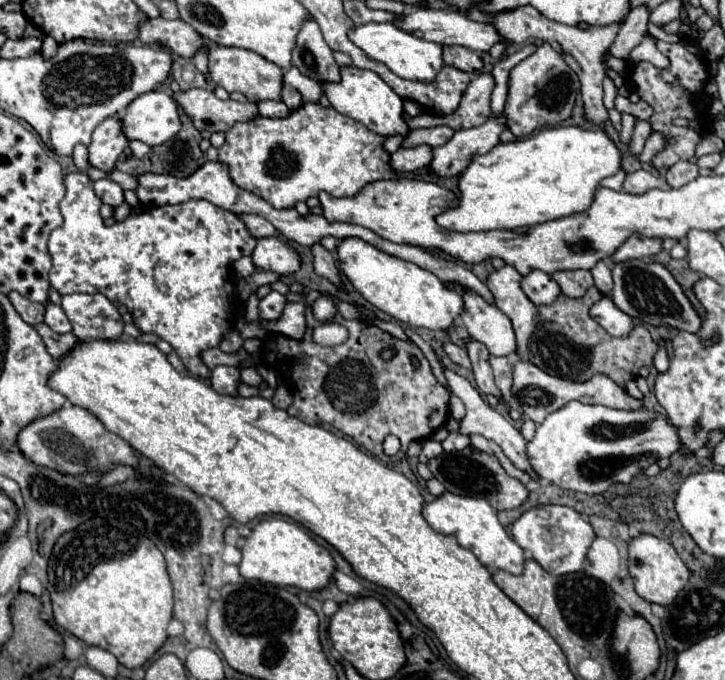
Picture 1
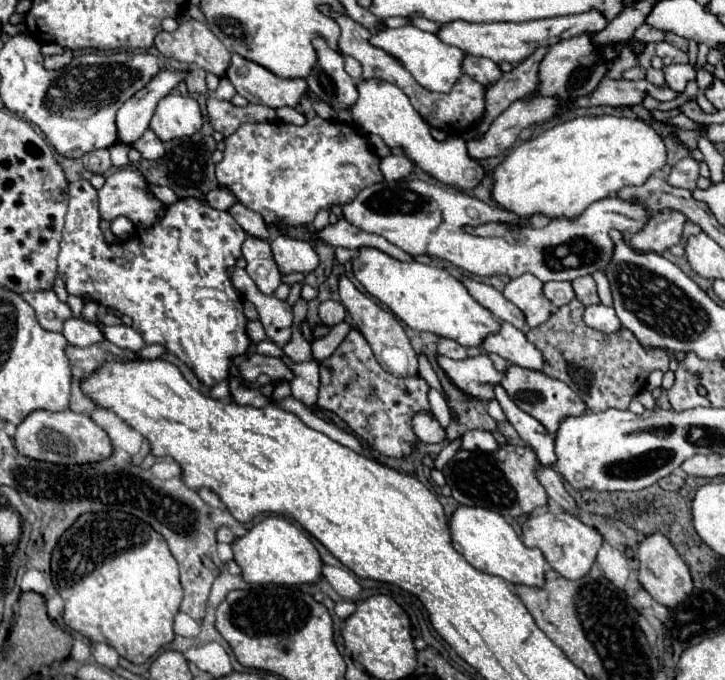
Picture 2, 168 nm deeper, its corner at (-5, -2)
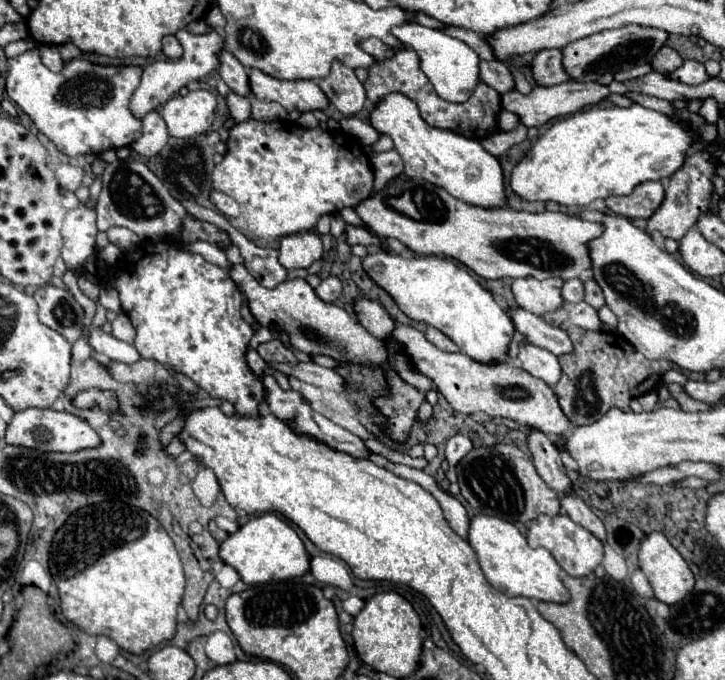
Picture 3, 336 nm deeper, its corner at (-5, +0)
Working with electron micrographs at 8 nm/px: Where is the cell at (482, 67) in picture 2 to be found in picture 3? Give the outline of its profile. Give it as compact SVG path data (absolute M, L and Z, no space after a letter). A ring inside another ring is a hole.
M482 60L480 62L480 80L492 86L496 92L506 94L514 88L510 70L500 60Z

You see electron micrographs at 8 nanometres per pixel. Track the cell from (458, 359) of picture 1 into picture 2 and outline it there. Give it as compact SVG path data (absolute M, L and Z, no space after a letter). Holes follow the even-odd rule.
M448 338L438 340L438 354L448 356L448 358L456 358L456 360L464 360L468 356L464 346L460 346L460 344L456 344L454 340L448 340Z

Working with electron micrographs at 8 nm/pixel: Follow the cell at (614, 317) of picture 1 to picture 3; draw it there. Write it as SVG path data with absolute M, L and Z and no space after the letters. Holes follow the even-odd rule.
M578 302L578 304L570 306L568 324L578 326L578 328L586 328L586 330L600 330L602 328L602 320L598 318L598 310L588 306L586 302Z

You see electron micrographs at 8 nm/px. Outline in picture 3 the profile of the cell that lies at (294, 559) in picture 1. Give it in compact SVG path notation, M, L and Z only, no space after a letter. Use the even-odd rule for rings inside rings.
M274 512L250 518L236 534L230 534L220 546L220 558L236 568L246 584L290 580L304 576L310 570L310 554L306 552L298 532Z

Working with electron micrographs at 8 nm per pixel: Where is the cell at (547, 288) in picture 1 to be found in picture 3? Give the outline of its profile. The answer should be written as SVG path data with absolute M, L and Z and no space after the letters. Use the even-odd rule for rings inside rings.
M574 278L574 280L566 280L562 286L562 298L566 302L580 302L584 298L584 288L582 288L582 280Z

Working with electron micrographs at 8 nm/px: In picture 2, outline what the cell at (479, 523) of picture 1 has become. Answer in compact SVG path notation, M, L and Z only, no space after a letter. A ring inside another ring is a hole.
M460 506L450 518L452 546L480 572L500 576L510 584L524 586L544 586L546 558L538 548L528 548L522 544L514 528L496 512L478 506Z

